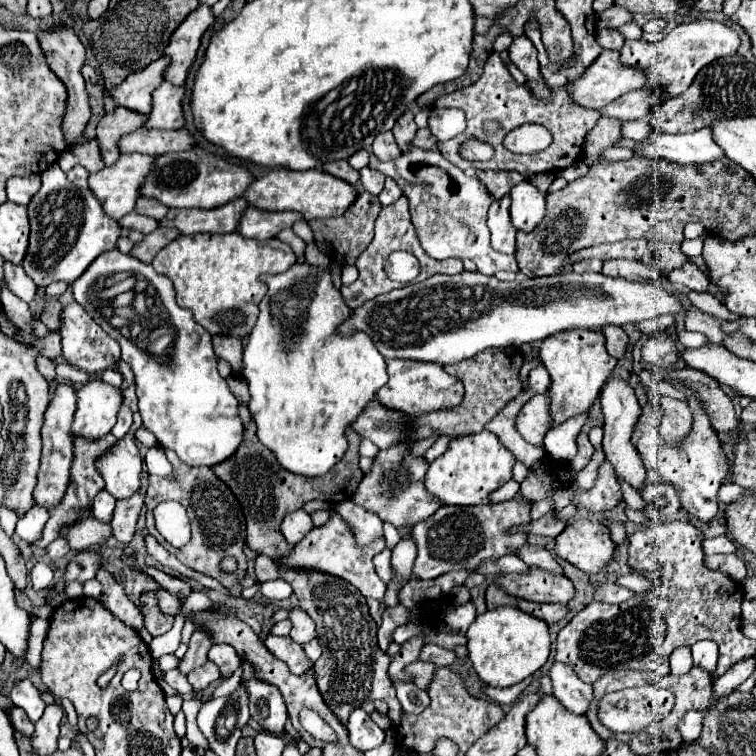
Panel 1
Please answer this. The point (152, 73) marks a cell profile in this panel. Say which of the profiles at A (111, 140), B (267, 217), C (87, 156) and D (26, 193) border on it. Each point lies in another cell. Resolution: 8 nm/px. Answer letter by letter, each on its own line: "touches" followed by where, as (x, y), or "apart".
A: touches (133, 110)
B: apart
C: apart
D: apart

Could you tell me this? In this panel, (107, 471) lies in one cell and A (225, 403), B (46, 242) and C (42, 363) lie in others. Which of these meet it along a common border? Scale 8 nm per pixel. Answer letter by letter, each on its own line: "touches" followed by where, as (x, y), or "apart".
A: touches (141, 418)
B: apart
C: apart

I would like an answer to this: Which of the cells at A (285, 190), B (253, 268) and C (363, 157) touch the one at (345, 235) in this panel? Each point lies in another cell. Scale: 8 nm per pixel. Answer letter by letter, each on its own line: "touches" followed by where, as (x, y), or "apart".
A: touches (336, 216)
B: apart
C: apart

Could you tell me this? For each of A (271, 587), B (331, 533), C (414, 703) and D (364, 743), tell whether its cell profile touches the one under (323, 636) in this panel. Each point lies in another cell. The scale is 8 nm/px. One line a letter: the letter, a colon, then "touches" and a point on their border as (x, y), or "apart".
A: touches (287, 582)
B: touches (329, 574)
C: touches (396, 694)
D: touches (349, 715)

